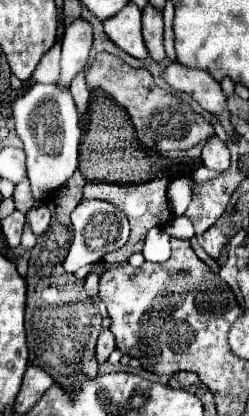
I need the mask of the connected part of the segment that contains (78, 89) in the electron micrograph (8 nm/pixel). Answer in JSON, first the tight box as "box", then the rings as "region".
{"box":[70,71,90,119],"region":[[[82,71],[82,73],[78,73],[78,77],[72,81],[72,85],[70,85],[70,93],[72,93],[72,99],[74,99],[74,103],[76,103],[76,109],[78,109],[78,115],[80,115],[80,119],[86,115],[86,111],[88,111],[88,101],[90,101],[90,93],[88,93],[88,89],[86,89],[86,79],[84,79],[84,75],[86,75],[86,71]]]}

